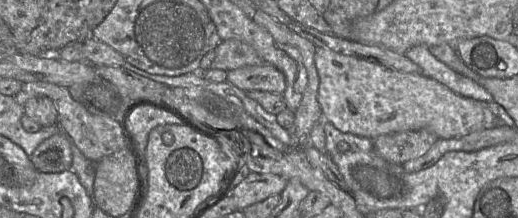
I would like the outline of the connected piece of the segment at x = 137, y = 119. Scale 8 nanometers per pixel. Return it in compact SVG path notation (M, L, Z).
M150 106L136 108L127 120L136 152L143 161L150 131L159 125L176 125L178 119L172 114Z

